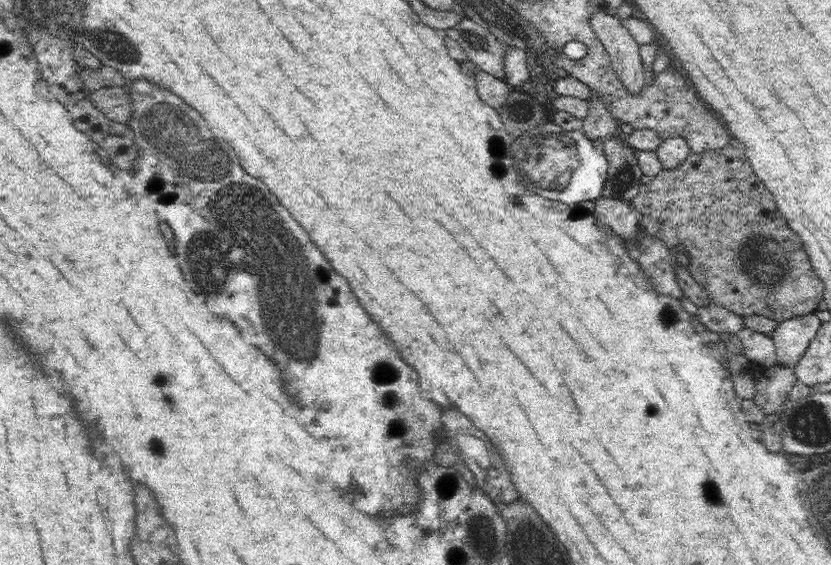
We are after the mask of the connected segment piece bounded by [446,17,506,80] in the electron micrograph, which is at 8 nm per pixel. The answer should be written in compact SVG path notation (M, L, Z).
M465 17L454 28L448 28L446 34L458 42L466 51L467 58L478 68L504 80L506 47L487 27L479 26L474 20Z

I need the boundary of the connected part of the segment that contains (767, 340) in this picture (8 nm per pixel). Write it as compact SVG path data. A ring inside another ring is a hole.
M742 327L737 336L743 344L746 358L766 367L778 364L773 337L770 338L766 333L756 332L747 327Z

